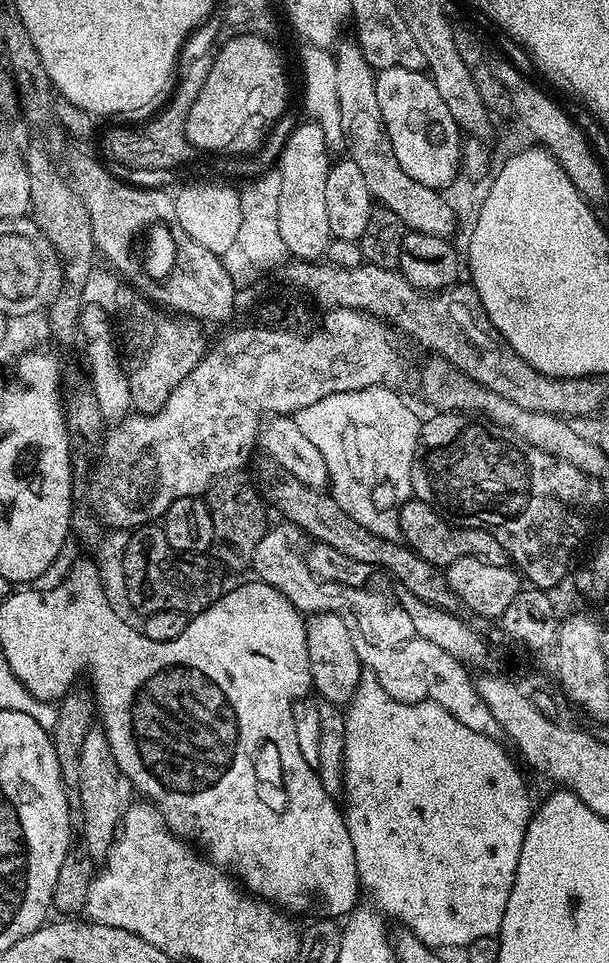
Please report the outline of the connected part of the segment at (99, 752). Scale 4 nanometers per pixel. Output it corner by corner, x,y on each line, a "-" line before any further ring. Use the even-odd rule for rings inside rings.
92,726
83,739
81,752
81,772
80,772
80,794
82,806
81,833
83,847
89,856
93,858
103,858
108,855
108,848
112,845
112,837
118,831
120,819
124,816
124,811
134,800
134,789
132,784
122,774
118,762
114,762
114,754
110,750
110,742
106,738
104,729
99,726

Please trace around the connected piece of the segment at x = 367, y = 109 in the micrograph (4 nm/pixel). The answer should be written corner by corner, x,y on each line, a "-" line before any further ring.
343,44
334,52
338,74
338,110
342,110
342,130
350,159
358,162
358,170
362,170
366,186
370,186
373,201
394,210
394,214
402,218
405,229
451,237
451,232
455,233
458,228
454,210
446,206
443,195
437,189
414,182
414,178
410,178
410,174
398,166
398,158
394,158
394,146
390,146
390,138
382,122
382,109
378,107
376,72
366,62
359,44

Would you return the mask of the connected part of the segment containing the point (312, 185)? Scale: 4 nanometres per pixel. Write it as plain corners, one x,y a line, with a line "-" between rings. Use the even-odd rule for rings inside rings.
315,122
307,123
298,125
289,134
288,141
280,152
278,170
282,174
282,190
278,193
278,231
282,233
282,242
286,242
289,257
316,262
327,253
328,243
334,239
326,210
326,174
330,167
330,150
320,127

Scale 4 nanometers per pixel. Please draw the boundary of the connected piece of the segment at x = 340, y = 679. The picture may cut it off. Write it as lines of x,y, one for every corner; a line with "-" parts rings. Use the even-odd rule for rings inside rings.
335,611
313,612
304,621
306,630
306,654
310,658
312,688
323,703
347,706
360,685
362,665
356,657
356,647
352,641
352,629
345,617
335,616

